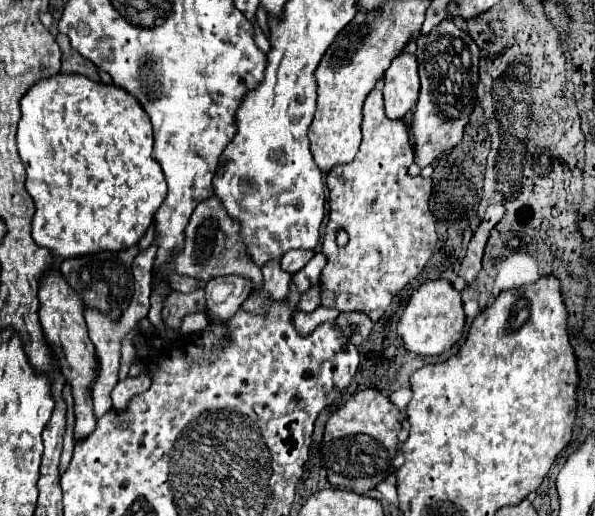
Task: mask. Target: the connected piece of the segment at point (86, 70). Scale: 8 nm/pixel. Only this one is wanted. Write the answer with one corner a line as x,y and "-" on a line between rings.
58,34
58,36
56,36
56,42
58,42
58,46
62,48
62,72
64,72
64,74
82,74
82,76
86,76
86,78
90,78
90,80
94,80
94,82
100,82
100,78
98,78
98,68
96,68
90,60
82,58
82,56
70,46
70,40
68,40
64,34

